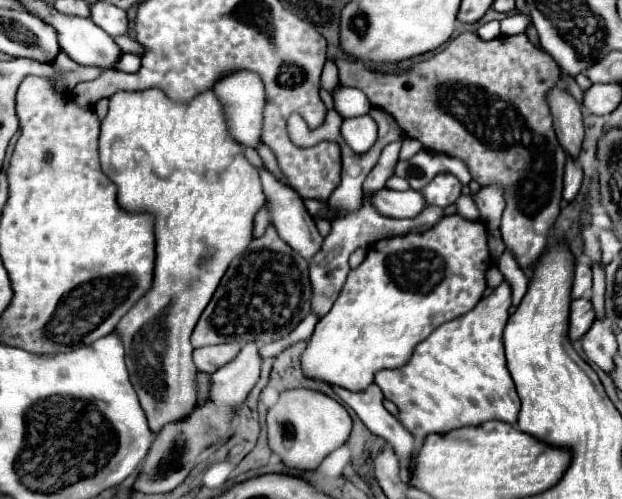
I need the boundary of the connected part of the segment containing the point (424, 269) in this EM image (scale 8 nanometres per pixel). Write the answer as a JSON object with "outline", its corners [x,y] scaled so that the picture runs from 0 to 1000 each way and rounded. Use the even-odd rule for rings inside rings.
{"outline":[[[735,427],[712,435],[693,463],[638,471],[600,487],[587,523],[574,539],[564,539],[532,623],[506,651],[503,675],[484,711],[487,743],[497,756],[561,784],[587,780],[606,743],[651,731],[670,687],[683,683],[706,651],[757,623],[777,595],[783,575],[780,547],[786,535],[789,507],[780,451],[773,443],[754,443]]]}

